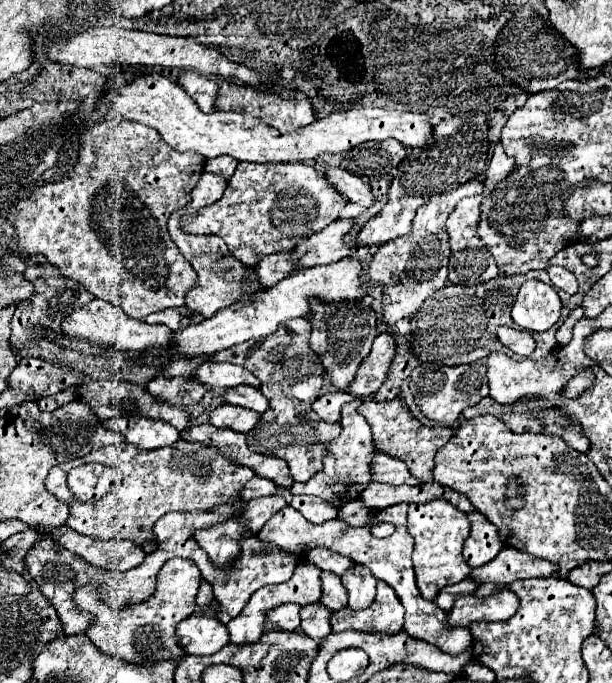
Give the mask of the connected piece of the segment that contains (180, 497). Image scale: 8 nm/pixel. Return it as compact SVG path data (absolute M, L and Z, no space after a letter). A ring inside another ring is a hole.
M178 439L174 445L154 451L140 451L130 443L96 449L76 461L52 467L46 477L46 489L60 500L73 502L66 521L72 531L102 541L130 539L142 545L146 541L154 541L152 527L168 511L206 511L216 509L226 501L238 501L240 489L246 481L250 481L250 477L254 477L252 469L230 463L226 457L218 455L216 449ZM90 461L118 467L122 471L122 485L118 489L110 489L100 503L78 503L67 486L67 474L74 467Z

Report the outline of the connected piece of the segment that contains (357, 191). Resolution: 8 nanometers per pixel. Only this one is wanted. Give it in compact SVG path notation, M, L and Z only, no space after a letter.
M324 165L324 175L328 181L332 181L332 185L348 199L354 201L358 205L362 205L364 209L370 207L374 203L374 197L370 193L370 185L366 179L360 179L356 175L352 175L350 171L342 169L342 167L334 167L334 165Z

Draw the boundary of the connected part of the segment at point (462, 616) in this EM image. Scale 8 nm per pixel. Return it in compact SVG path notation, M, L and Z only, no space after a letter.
M510 589L494 591L490 597L478 597L474 593L458 597L454 607L448 613L450 627L466 627L474 621L488 621L488 619L510 619L512 613L518 609L518 597Z

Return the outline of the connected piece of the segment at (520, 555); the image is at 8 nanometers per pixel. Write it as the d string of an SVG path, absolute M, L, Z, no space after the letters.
M504 547L494 561L472 569L470 579L474 579L478 585L494 583L494 585L508 585L518 579L530 579L530 577L550 577L556 571L556 565L550 561L532 557L530 553L518 551L514 547Z

